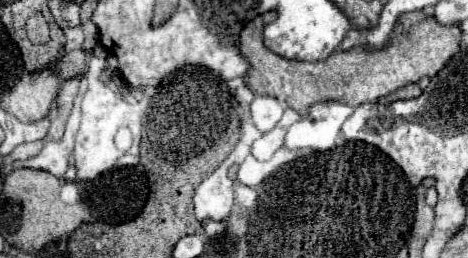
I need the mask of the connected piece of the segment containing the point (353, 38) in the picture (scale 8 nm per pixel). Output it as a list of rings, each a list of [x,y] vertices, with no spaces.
[[[352,28],[352,30],[348,32],[348,36],[346,36],[346,40],[342,40],[342,44],[340,44],[340,50],[350,50],[350,48],[358,46],[358,44],[362,42],[362,36],[364,36],[364,32],[362,32],[362,30],[358,30],[358,28]]]

